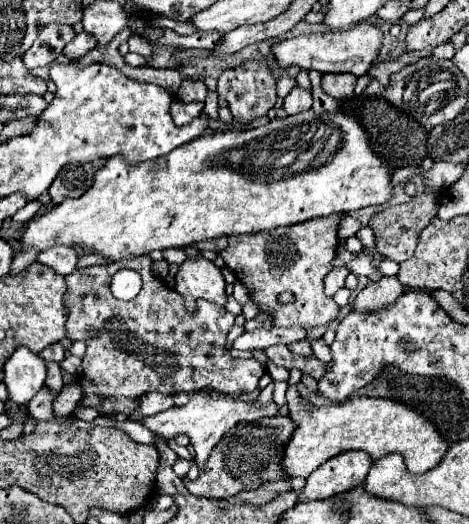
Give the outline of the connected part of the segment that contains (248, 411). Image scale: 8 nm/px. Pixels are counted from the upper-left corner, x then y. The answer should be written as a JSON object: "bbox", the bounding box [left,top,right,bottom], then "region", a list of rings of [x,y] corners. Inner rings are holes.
{"bbox":[142,392,278,471],"region":[[[194,392],[190,394],[188,404],[180,408],[170,408],[164,410],[156,416],[148,416],[142,420],[142,424],[152,430],[158,436],[172,438],[176,434],[188,434],[194,450],[196,450],[196,464],[200,471],[204,469],[206,458],[208,458],[212,448],[218,444],[218,440],[238,422],[254,422],[262,416],[276,416],[278,406],[272,400],[270,404],[258,404],[254,398],[232,398],[232,396],[212,396],[210,392]]]}

